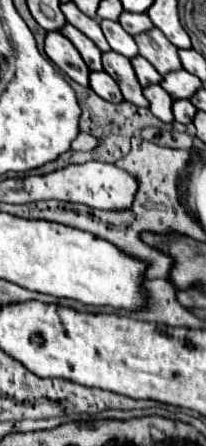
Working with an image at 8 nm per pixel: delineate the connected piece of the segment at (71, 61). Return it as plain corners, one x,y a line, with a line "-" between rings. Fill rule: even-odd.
49,31
45,37
45,53
47,57
73,81
79,85
89,85
89,67
81,59
75,45
61,33
61,31

